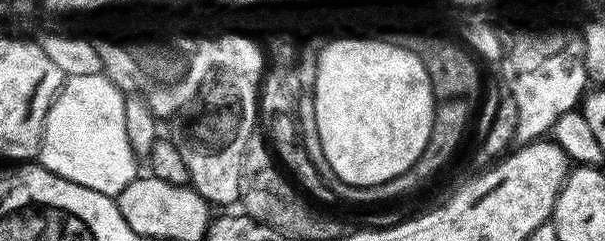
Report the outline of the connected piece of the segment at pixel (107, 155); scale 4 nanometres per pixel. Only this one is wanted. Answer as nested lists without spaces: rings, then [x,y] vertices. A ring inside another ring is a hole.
[[[104,72],[69,75],[46,114],[39,163],[70,182],[78,182],[78,186],[98,190],[98,194],[106,194],[113,198],[119,196],[138,175],[138,157],[130,146],[130,138],[126,138],[125,99],[125,93],[121,92],[118,86],[114,86],[112,79]]]

